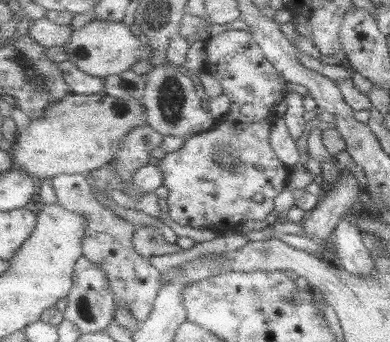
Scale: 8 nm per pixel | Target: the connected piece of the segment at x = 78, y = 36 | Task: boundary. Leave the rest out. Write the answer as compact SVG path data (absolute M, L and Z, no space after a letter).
M94 19L83 27L75 29L72 33L72 40L66 44L67 60L73 62L92 76L104 78L117 75L126 71L138 62L138 46L141 38L136 38L128 25L122 21L107 21Z

